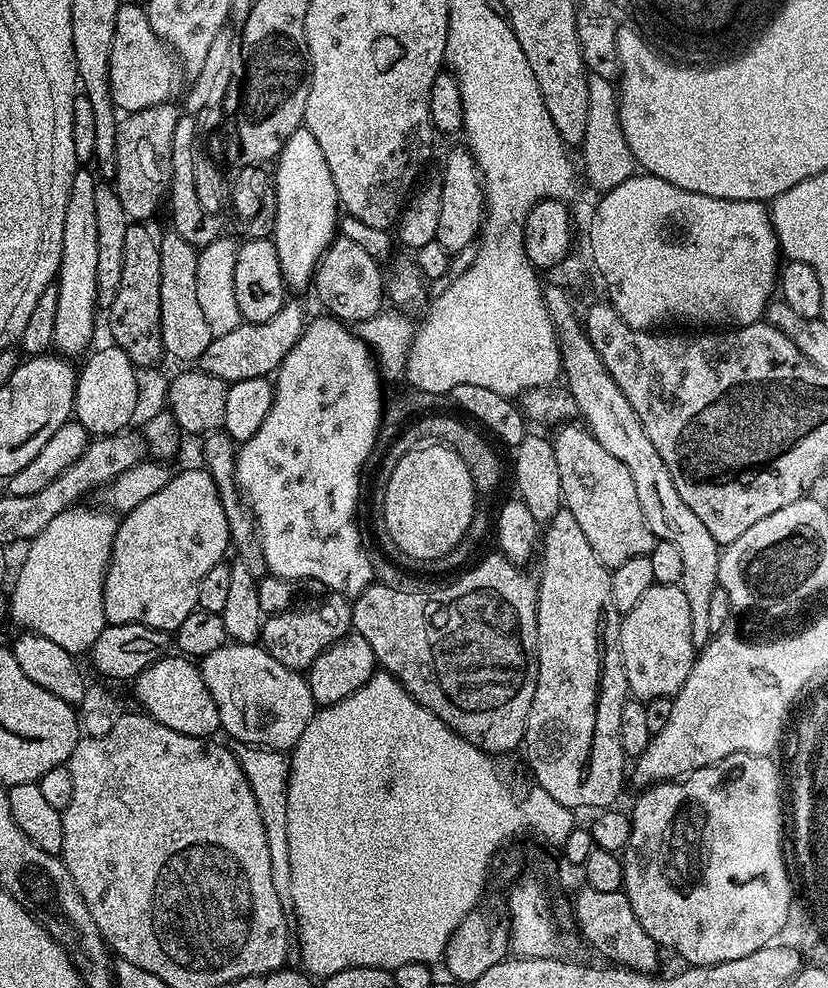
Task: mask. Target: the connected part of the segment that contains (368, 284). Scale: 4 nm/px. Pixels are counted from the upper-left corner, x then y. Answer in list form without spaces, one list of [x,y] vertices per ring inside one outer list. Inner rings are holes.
[[[337,235],[332,243],[328,245],[324,251],[324,257],[316,264],[314,273],[314,289],[316,288],[316,296],[324,303],[323,311],[329,316],[334,316],[338,320],[351,322],[353,325],[359,325],[364,320],[374,318],[382,312],[386,304],[385,293],[385,273],[380,273],[381,265],[370,254],[366,254],[366,250],[362,250],[362,246],[358,246],[358,242],[350,242],[350,238]]]

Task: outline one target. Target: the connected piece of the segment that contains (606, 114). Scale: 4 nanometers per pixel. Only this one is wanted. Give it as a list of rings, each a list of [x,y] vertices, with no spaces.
[[[588,72],[588,85],[586,86],[586,134],[584,141],[578,145],[578,152],[584,159],[582,176],[588,179],[590,187],[596,194],[603,194],[614,190],[614,186],[622,186],[631,176],[637,175],[638,165],[630,145],[626,142],[626,134],[622,134],[620,125],[620,102],[618,88],[615,83],[598,74]]]

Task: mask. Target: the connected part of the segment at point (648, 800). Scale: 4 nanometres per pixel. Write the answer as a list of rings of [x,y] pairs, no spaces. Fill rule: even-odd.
[[[739,752],[733,756],[727,756],[718,761],[717,764],[711,764],[705,768],[699,768],[678,780],[665,782],[662,784],[653,784],[639,793],[640,797],[636,800],[636,805],[630,808],[630,819],[632,822],[632,829],[630,830],[630,838],[628,839],[628,847],[622,853],[622,863],[624,865],[624,887],[622,889],[625,896],[627,896],[630,906],[634,910],[634,914],[638,918],[638,922],[642,922],[642,930],[646,934],[650,934],[650,938],[654,938],[654,942],[660,945],[661,949],[672,952],[677,952],[682,959],[688,960],[689,965],[699,966],[702,964],[721,964],[722,962],[734,962],[734,958],[746,958],[746,954],[754,954],[758,950],[767,948],[769,944],[773,943],[779,937],[783,930],[783,924],[790,919],[790,913],[793,911],[794,902],[792,906],[792,884],[788,881],[788,868],[784,865],[784,848],[780,845],[780,827],[784,824],[784,808],[780,805],[780,772],[776,769],[775,759],[772,756],[755,756],[754,754],[746,754]]]

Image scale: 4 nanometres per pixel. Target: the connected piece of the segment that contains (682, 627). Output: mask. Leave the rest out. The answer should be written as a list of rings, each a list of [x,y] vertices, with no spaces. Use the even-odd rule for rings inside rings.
[[[652,584],[634,610],[623,613],[620,622],[620,657],[628,691],[635,699],[647,702],[663,696],[672,698],[686,682],[697,655],[690,630],[690,605],[679,584]]]

